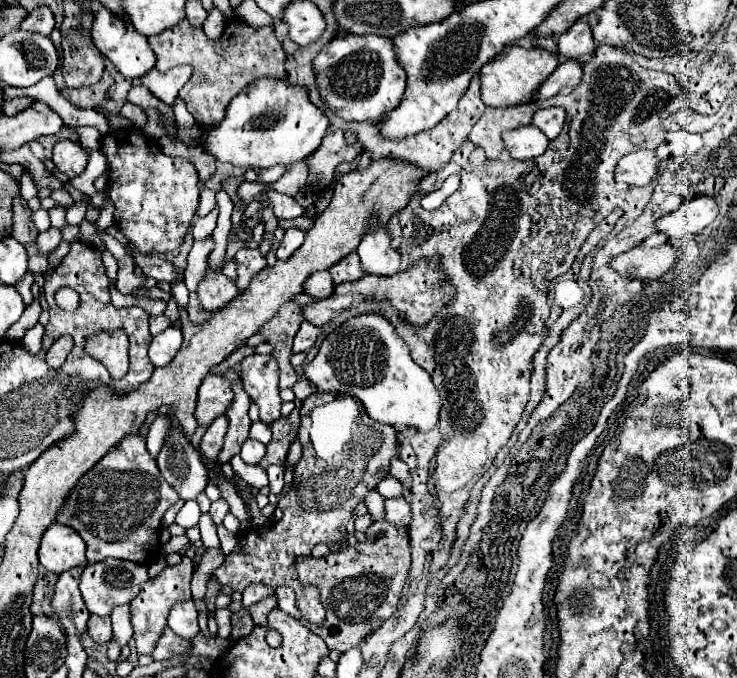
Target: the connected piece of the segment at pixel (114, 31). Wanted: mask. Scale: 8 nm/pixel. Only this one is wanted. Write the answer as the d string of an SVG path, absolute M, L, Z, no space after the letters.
M100 5L94 13L94 27L92 27L92 41L94 45L100 49L100 53L104 57L108 57L114 67L126 77L126 79L134 79L134 77L142 77L144 73L148 73L154 63L156 63L156 55L150 49L148 41L144 35L140 35L130 21L110 13L104 5Z

